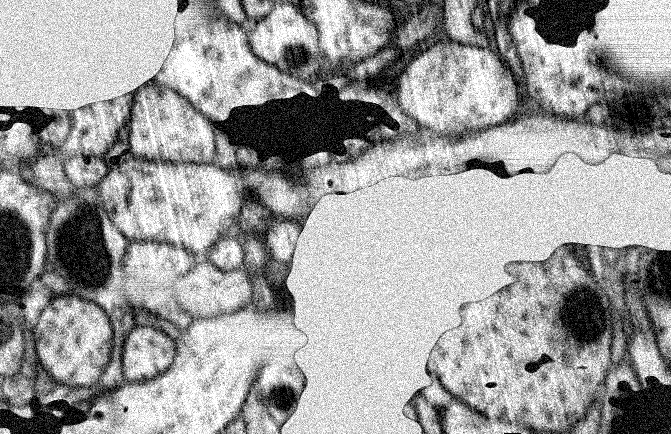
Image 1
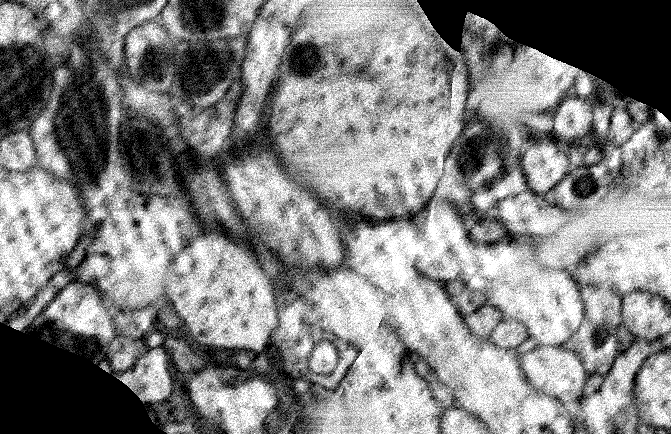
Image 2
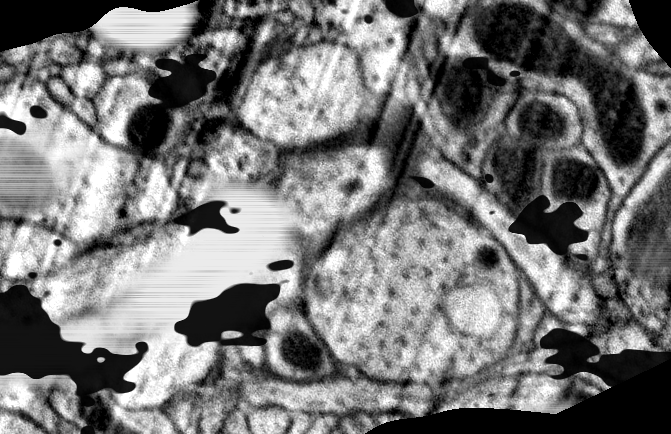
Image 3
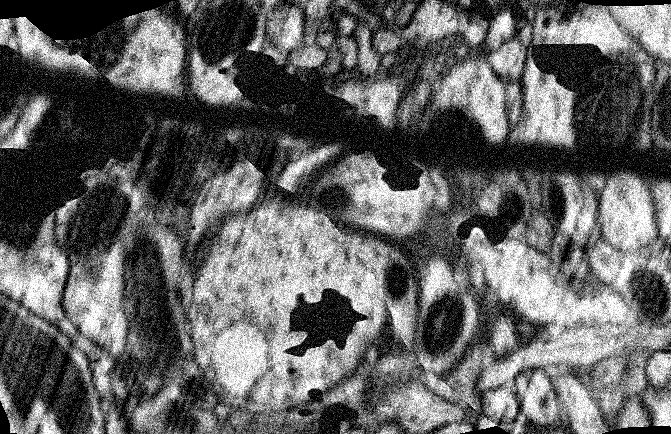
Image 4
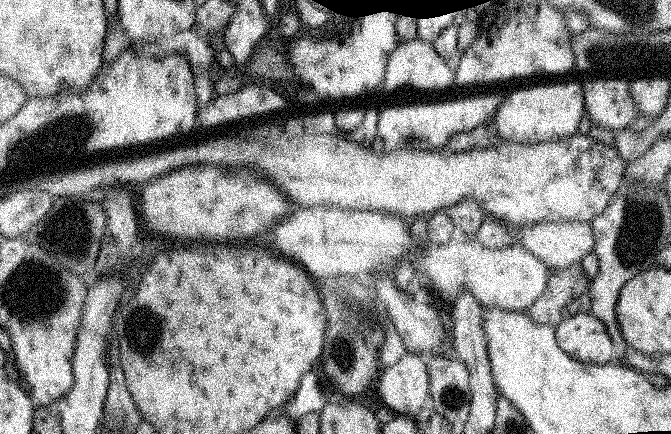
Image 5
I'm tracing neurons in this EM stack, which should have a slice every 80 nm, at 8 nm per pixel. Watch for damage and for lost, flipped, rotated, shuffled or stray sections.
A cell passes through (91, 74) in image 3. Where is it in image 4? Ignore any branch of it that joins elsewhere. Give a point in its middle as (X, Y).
(506, 61)

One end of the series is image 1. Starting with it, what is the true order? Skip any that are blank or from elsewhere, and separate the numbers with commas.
1, 5, 2, 3, 4

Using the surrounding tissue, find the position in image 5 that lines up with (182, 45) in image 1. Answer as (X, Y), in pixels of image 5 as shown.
(523, 66)

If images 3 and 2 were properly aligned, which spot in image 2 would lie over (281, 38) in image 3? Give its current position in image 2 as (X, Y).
(173, 334)

